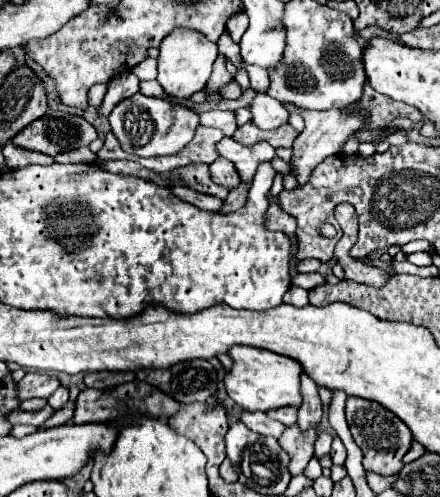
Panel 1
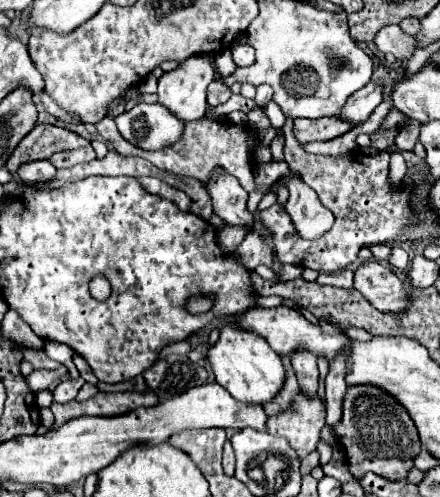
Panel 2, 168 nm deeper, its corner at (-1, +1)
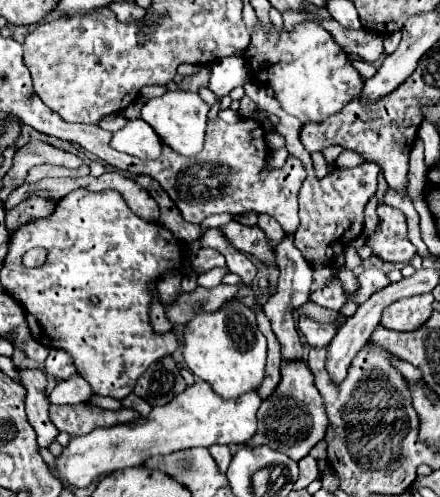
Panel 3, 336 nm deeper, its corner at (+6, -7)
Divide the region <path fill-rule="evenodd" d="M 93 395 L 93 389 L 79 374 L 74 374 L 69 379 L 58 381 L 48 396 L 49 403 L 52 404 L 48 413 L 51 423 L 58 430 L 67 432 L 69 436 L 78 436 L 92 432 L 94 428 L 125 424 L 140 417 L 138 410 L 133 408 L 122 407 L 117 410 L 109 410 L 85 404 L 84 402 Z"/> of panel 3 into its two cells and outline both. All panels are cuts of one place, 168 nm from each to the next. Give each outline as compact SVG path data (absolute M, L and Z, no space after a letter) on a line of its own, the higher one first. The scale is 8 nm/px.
M74 374L69 379L58 381L48 399L52 405L74 405L86 402L93 395L88 382L79 374Z
M85 403L52 405L48 415L57 429L69 436L85 435L94 428L125 424L140 417L133 408L109 410Z

